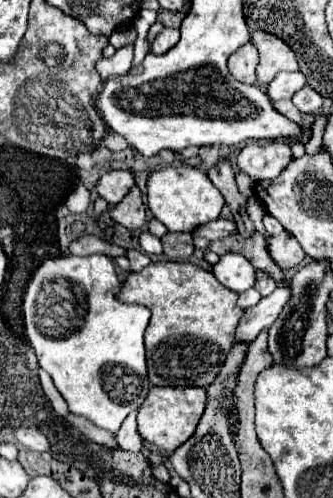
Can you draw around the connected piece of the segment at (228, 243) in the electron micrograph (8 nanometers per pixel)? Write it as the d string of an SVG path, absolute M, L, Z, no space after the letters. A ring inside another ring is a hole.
M253 233L251 237L241 237L241 235L231 235L231 237L225 237L225 239L217 239L217 241L211 241L209 245L209 251L217 253L217 255L225 255L225 253L239 253L243 257L249 259L249 263L267 273L269 277L273 277L279 285L283 285L285 281L285 275L283 271L275 265L275 261L269 257L267 249L265 249L265 237L263 233Z

